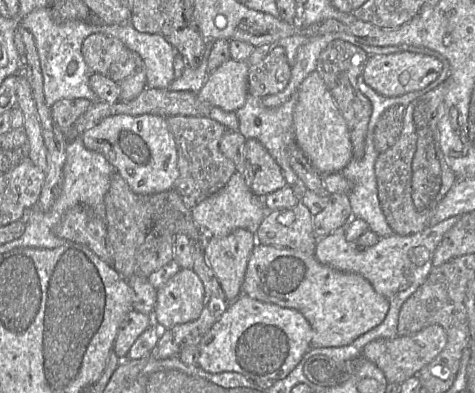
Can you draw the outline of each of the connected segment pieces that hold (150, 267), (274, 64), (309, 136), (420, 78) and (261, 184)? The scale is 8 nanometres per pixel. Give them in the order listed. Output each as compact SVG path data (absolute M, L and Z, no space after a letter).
M115 171L111 177L110 188L105 195L107 237L113 254L113 268L126 280L132 276L148 278L153 272L171 262L174 257L175 237L185 234L191 240L201 241L205 250L210 237L204 235L200 225L192 215L192 209L183 201L174 189L156 194L135 193L119 172Z
M279 45L273 46L268 55L258 64L249 64L248 94L260 98L277 94L285 89L290 81L290 77L291 67L284 48Z
M317 70L307 76L298 89L293 124L297 145L321 176L340 172L353 158L347 123Z
M404 51L393 54L369 55L362 77L378 94L385 97L397 97L418 91L435 81L441 73L443 64L437 58L416 52Z
M259 140L246 141L245 158L245 180L256 195L266 196L288 185L281 167Z

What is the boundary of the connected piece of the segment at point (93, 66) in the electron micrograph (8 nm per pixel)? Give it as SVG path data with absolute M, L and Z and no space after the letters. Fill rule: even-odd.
M91 34L83 41L81 52L92 73L102 74L118 83L137 70L134 52L115 37Z

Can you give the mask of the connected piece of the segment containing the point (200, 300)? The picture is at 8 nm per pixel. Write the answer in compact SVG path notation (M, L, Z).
M182 268L157 290L153 321L170 329L196 320L204 307L204 285L192 270Z

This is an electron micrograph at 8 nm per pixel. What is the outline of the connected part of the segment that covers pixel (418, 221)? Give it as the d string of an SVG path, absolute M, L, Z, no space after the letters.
M446 81L410 102L397 141L375 161L380 206L395 234L407 236L429 227L439 202L456 182L457 176L447 165L439 142L438 121L445 93Z

